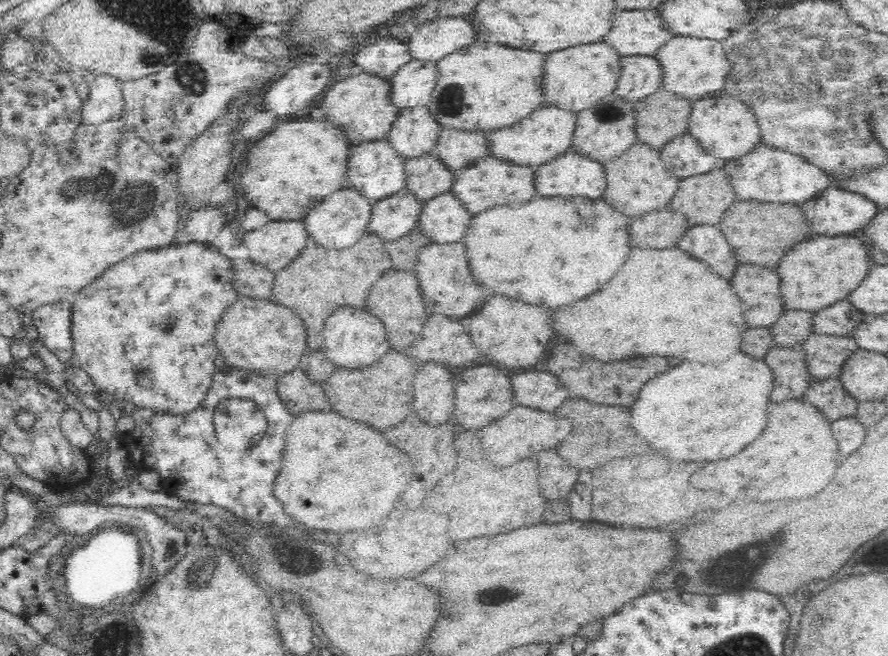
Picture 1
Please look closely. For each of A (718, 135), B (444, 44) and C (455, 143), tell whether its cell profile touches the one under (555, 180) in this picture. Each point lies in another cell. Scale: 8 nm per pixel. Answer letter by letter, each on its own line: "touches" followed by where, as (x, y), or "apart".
A: apart
B: apart
C: apart

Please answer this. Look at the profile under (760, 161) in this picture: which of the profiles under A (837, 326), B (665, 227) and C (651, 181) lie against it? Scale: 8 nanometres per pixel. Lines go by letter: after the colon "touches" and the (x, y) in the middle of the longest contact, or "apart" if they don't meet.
A: apart
B: apart
C: apart

